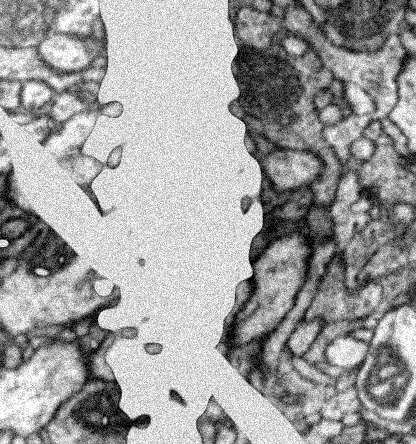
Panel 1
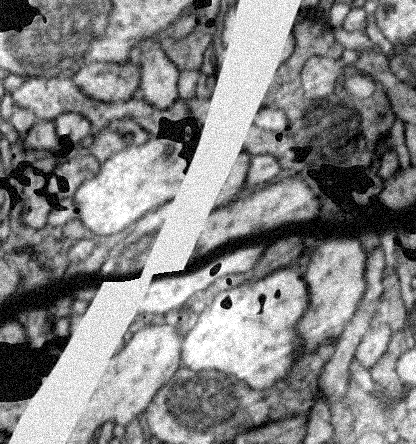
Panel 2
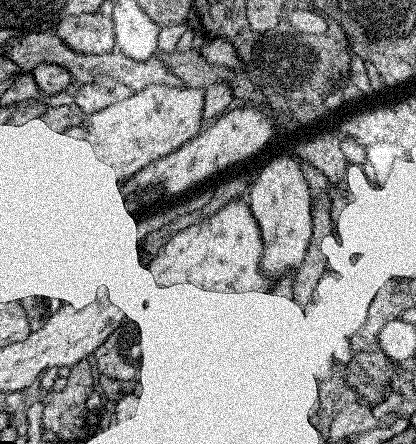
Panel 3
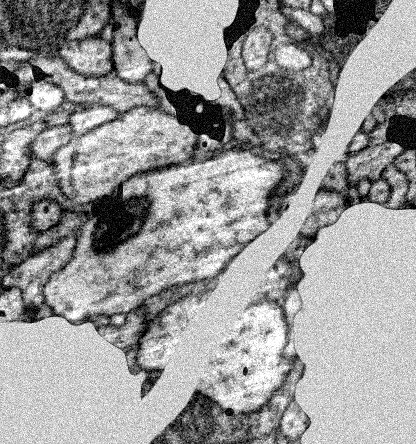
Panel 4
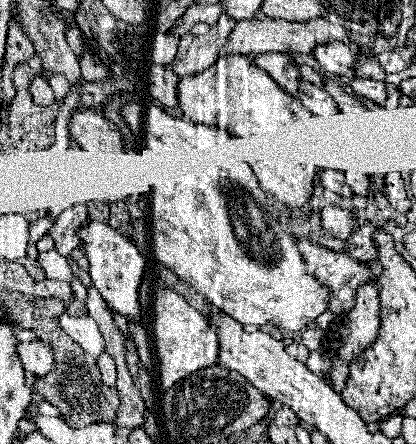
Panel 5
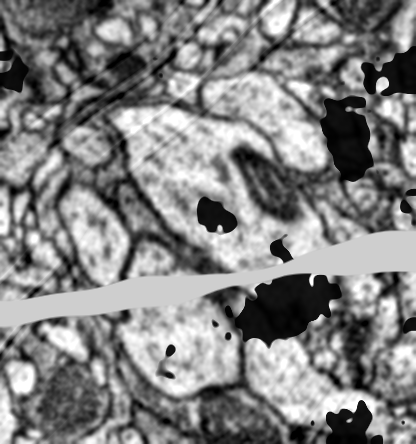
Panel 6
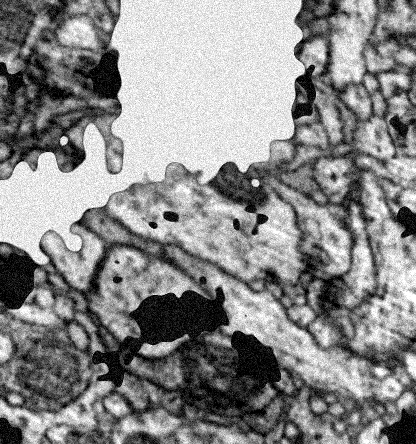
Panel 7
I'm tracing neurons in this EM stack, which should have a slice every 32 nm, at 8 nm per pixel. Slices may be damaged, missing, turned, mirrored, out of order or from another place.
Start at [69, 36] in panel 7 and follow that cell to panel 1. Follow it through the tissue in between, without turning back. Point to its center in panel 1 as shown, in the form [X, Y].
[295, 46]

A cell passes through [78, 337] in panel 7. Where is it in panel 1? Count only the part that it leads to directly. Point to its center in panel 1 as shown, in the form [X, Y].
[311, 373]

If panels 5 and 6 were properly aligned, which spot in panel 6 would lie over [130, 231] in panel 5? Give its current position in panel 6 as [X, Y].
[119, 201]

